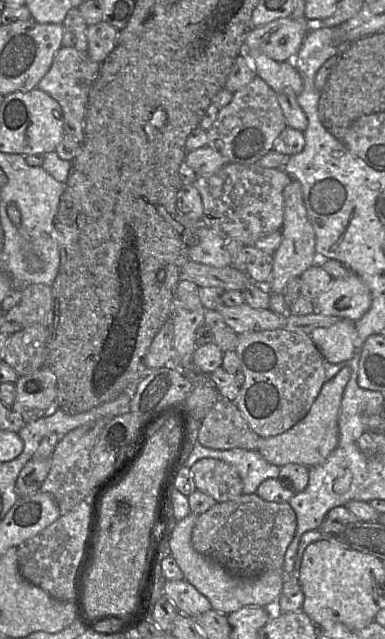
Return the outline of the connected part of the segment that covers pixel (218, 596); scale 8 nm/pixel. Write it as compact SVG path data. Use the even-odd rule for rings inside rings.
M190 513L178 521L169 537L170 555L176 560L183 572L184 580L192 584L201 594L209 599L212 608L228 615L244 606L257 605L266 607L278 600L286 575L282 569L263 571L255 576L240 576L229 572L221 564L206 557L192 547L192 530L199 515Z

